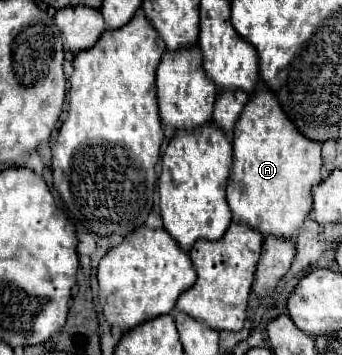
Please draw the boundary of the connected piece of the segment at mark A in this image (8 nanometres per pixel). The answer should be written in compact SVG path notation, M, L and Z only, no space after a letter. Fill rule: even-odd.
M261 84L249 98L247 108L243 108L243 116L239 116L239 124L235 124L233 132L233 166L227 180L227 200L233 212L233 220L245 222L253 226L263 236L297 236L301 232L305 216L311 212L313 204L313 188L321 182L321 144L307 140L295 124L291 124L289 116L279 108L279 100L275 94Z

